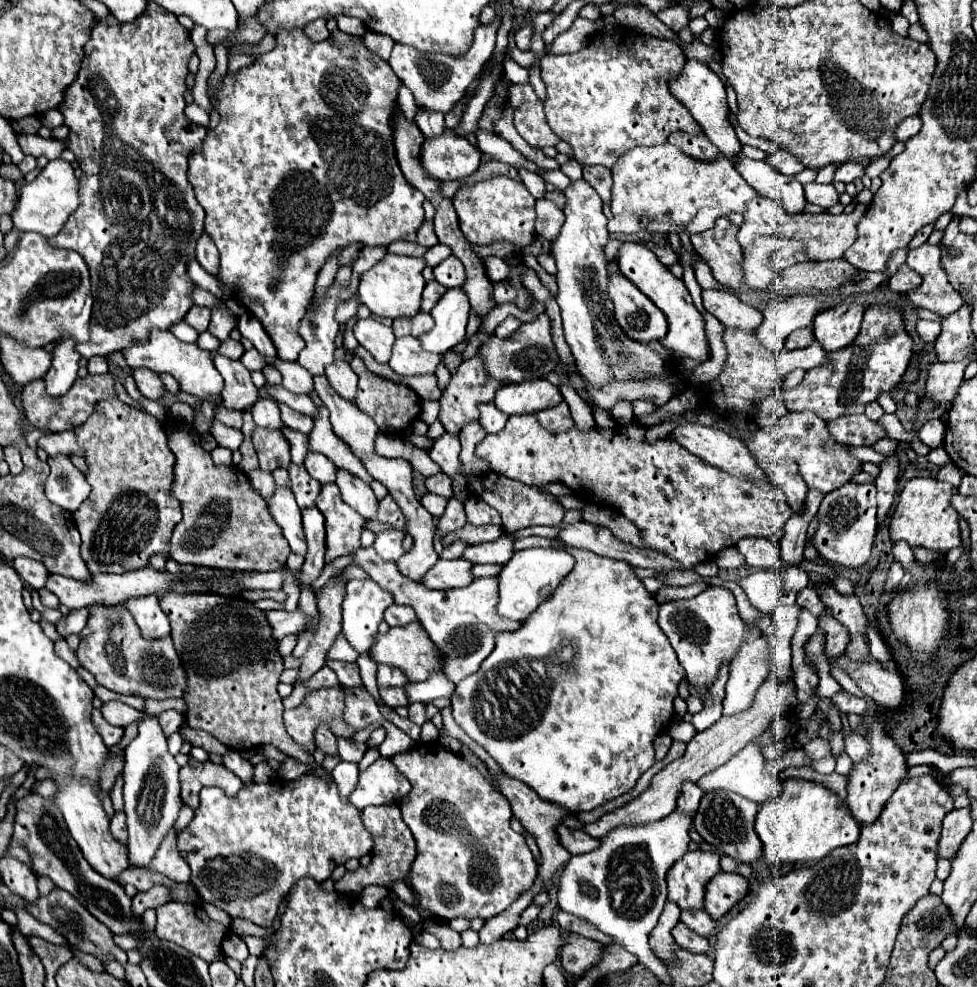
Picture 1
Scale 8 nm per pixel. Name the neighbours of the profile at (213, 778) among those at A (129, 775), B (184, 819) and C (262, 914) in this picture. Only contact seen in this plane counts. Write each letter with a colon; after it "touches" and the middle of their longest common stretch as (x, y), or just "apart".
A: touches (179, 783)
B: touches (188, 805)
C: touches (218, 788)

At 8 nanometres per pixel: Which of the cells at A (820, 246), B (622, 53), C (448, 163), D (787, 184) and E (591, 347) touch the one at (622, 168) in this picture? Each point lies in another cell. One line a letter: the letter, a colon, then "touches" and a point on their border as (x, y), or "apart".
A: touches (748, 203)
B: touches (634, 147)
C: apart
D: touches (744, 179)
E: touches (607, 228)

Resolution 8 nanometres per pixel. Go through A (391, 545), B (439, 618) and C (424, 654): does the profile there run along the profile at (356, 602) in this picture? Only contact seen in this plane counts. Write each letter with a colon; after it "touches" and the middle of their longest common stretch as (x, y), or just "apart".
A: apart
B: touches (383, 588)
C: touches (373, 642)

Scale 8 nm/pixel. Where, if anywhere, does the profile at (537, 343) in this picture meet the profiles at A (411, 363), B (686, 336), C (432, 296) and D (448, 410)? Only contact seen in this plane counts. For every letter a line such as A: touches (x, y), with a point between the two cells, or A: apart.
A: apart
B: apart
C: apart
D: touches (486, 371)

